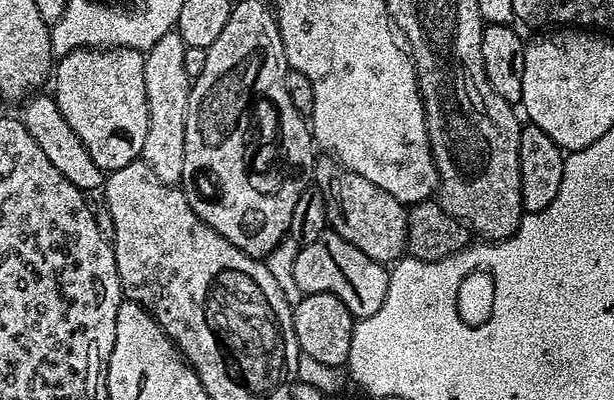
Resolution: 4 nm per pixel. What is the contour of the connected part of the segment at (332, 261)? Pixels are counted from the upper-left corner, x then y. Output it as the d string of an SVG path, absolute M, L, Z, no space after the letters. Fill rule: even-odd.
M327 231L312 243L301 246L296 255L296 287L300 287L303 294L331 293L348 307L351 317L361 319L376 315L380 311L380 303L384 303L384 295L388 295L390 274L387 266L379 261L368 259L364 251L352 247L348 239L338 233Z

